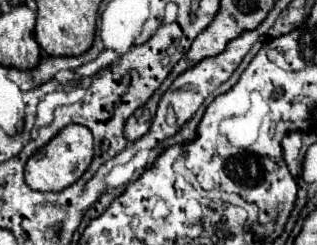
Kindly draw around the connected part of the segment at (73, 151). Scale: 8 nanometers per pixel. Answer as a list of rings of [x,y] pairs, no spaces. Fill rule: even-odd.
[[[67,126],[47,146],[39,148],[25,166],[25,182],[37,192],[63,192],[75,184],[89,168],[93,160],[93,134],[85,126]]]

